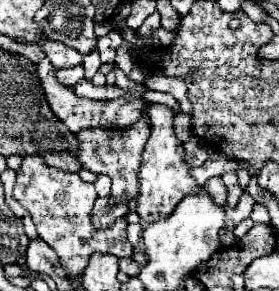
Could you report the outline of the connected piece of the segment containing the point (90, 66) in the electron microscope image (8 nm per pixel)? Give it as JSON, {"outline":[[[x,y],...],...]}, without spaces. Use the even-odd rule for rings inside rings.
{"outline":[[[97,50],[87,54],[87,56],[83,56],[83,68],[85,68],[85,78],[87,80],[91,80],[95,76],[99,66],[101,66],[101,60],[99,60],[99,52]]]}

